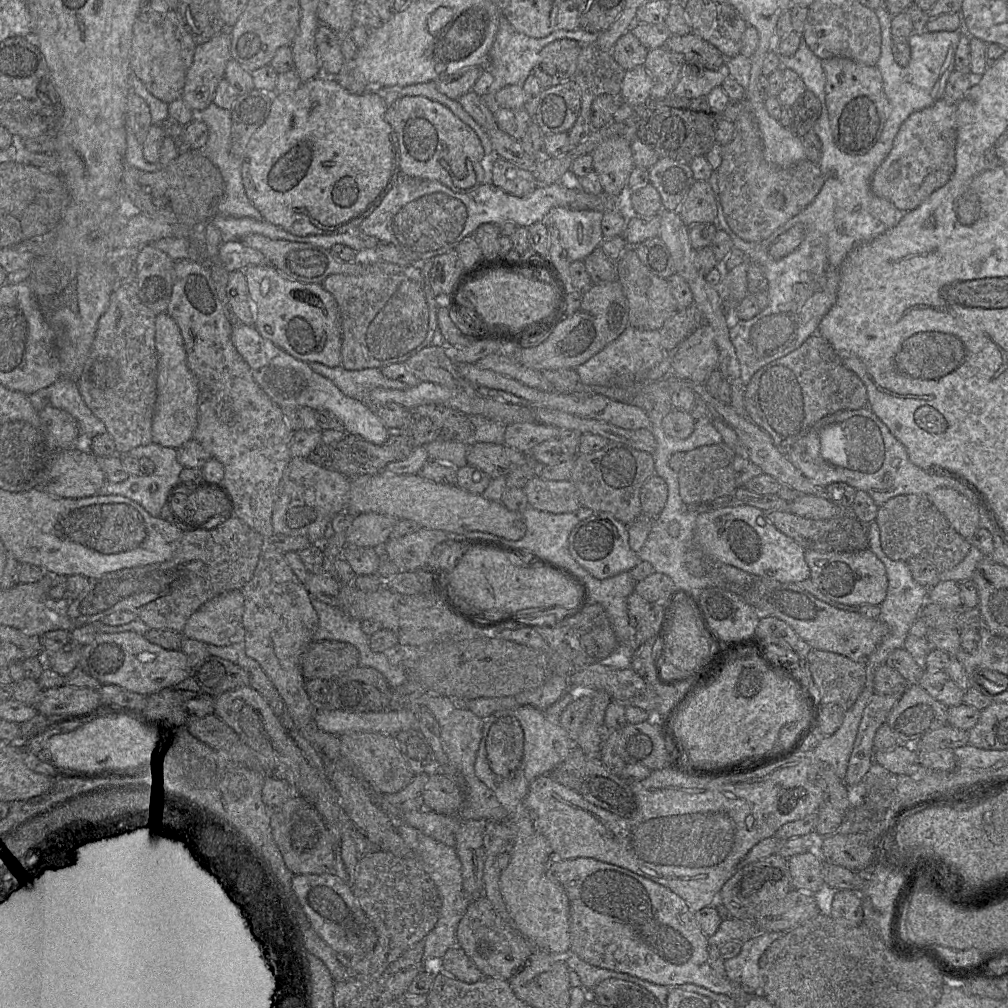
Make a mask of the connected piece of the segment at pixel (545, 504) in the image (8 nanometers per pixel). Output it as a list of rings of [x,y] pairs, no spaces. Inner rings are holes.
[[[535,476],[522,490],[529,506],[539,511],[562,514],[580,507],[578,490],[570,480],[543,480]]]

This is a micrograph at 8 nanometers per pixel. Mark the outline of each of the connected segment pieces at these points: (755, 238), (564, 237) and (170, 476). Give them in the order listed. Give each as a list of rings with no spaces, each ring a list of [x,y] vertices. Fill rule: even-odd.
[[[743,100],[743,109],[733,123],[734,137],[723,147],[722,162],[715,170],[719,198],[731,230],[744,241],[761,242],[812,203],[824,184],[824,177],[818,164],[808,159],[789,167],[780,167],[767,161],[762,135],[747,100]],[[776,192],[785,197],[785,205],[781,209],[770,203],[770,195]]]
[[[556,207],[547,215],[545,222],[558,231],[561,245],[571,262],[584,261],[601,246],[604,241],[603,212]]]
[[[154,442],[132,448],[127,456],[132,458],[146,457],[154,465],[154,472],[148,476],[129,475],[126,480],[119,483],[106,482],[100,490],[100,495],[121,495],[140,504],[154,517],[159,517],[163,506],[168,502],[172,492],[177,490],[178,485],[183,482],[179,479],[180,472],[184,468],[177,460],[177,449],[165,447]]]

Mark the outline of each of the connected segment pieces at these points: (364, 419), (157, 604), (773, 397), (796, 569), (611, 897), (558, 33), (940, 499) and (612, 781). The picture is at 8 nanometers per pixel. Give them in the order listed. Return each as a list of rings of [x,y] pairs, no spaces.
[[[233,324],[231,340],[249,365],[255,382],[279,407],[328,410],[342,422],[345,432],[360,435],[374,444],[384,443],[391,434],[373,409],[360,400],[346,396],[330,379],[314,372],[307,362],[294,358],[264,338],[253,326]]]
[[[231,516],[222,524],[215,528],[193,528],[183,532],[181,542],[171,559],[161,562],[153,563],[145,566],[125,568],[114,572],[106,573],[101,577],[90,579],[86,589],[74,600],[72,600],[68,607],[68,615],[71,618],[74,627],[81,627],[93,622],[102,621],[102,619],[112,613],[128,611],[134,613],[139,620],[144,622],[150,629],[167,629],[174,632],[182,633],[185,624],[189,617],[196,612],[203,604],[212,598],[231,590],[241,590],[243,586],[248,583],[253,577],[254,571],[257,567],[264,539],[262,535],[250,528],[246,523],[235,516]]]
[[[814,334],[797,349],[770,362],[751,378],[744,392],[746,417],[767,432],[784,455],[816,422],[840,410],[867,405],[867,390],[861,379],[847,369],[831,344]]]
[[[735,506],[701,512],[696,517],[692,547],[685,554],[690,574],[702,577],[709,571],[709,561],[736,567],[756,578],[798,583],[809,579],[805,550],[780,532],[766,517],[766,512],[752,506]]]
[[[553,858],[548,872],[563,887],[568,897],[570,951],[586,963],[667,987],[695,984],[728,995],[737,1003],[756,995],[748,994],[739,984],[716,975],[708,961],[708,937],[701,931],[695,912],[669,888],[629,870],[592,858]]]
[[[501,14],[498,30],[487,57],[490,61],[489,71],[494,78],[489,93],[496,93],[508,85],[523,86],[527,77],[533,73],[533,69],[539,61],[540,52],[547,44],[558,39],[569,38],[582,45],[594,45],[599,35],[600,32],[589,32],[579,28],[575,30],[556,29],[546,37],[534,38],[518,32]]]
[[[938,488],[927,495],[953,529],[970,541],[979,526],[977,508],[965,496],[950,488]]]
[[[575,746],[567,758],[553,769],[548,776],[555,782],[576,791],[589,803],[621,818],[630,818],[637,809],[632,787],[619,776],[611,773],[600,757],[588,756]]]

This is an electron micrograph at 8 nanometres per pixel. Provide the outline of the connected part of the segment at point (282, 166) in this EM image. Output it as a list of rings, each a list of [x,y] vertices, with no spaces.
[[[320,73],[309,81],[302,82],[293,92],[273,94],[271,110],[262,126],[250,138],[241,162],[242,182],[247,197],[259,210],[263,219],[297,235],[338,234],[358,231],[362,221],[380,204],[399,174],[399,148],[397,136],[385,119],[387,104],[378,90],[353,94],[342,87],[336,79]]]

